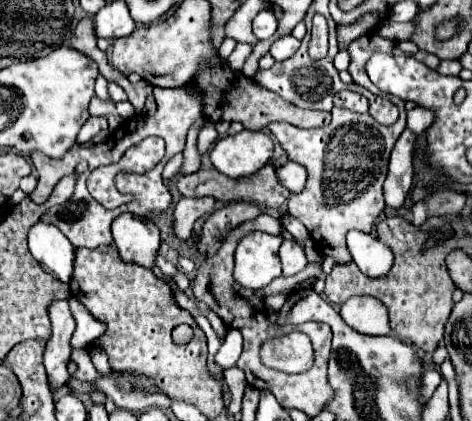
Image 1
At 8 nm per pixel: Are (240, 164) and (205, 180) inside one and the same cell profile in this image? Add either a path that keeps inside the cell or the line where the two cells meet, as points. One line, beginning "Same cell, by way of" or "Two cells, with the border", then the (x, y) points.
Two cells, with the border (215, 168), (223, 173), (223, 175), (238, 179), (245, 175), (252, 175), (270, 164)

